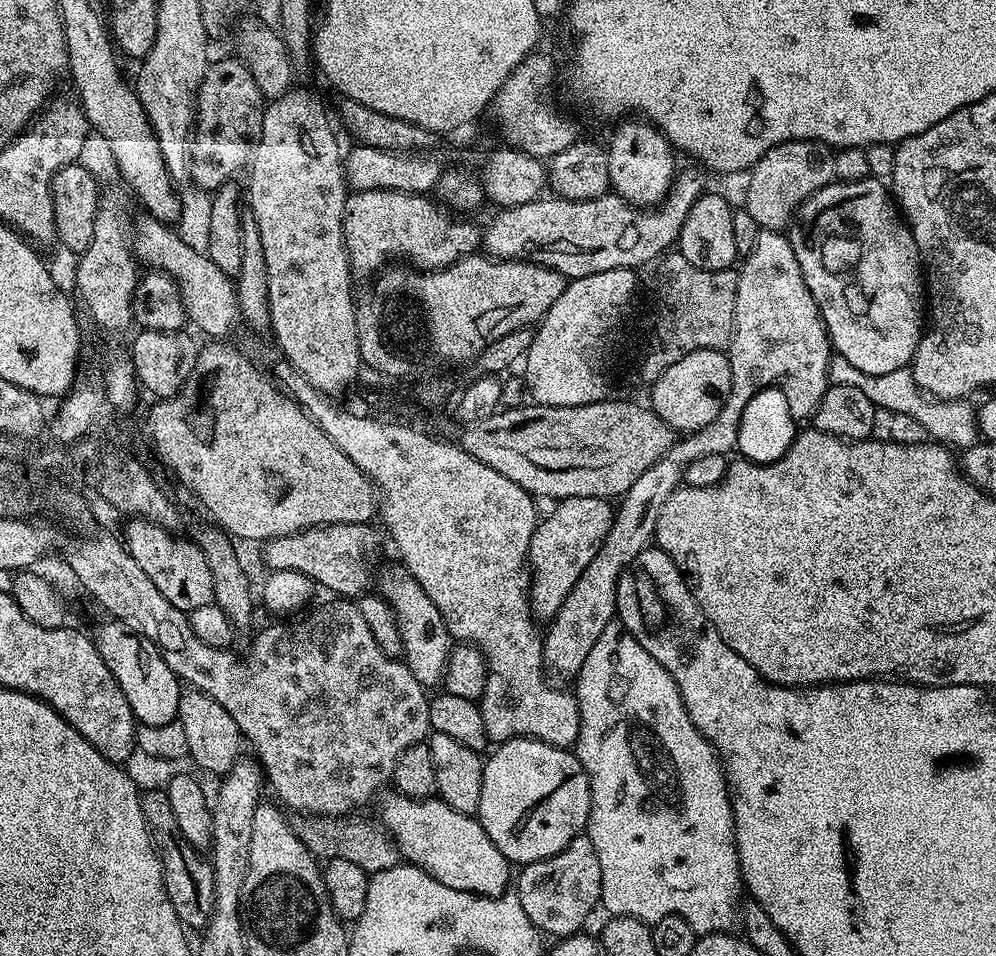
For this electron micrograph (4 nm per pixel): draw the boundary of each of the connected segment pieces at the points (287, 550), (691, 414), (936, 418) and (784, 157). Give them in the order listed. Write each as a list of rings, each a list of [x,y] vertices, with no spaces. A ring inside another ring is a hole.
[[[371,523],[366,524],[323,524],[317,528],[307,528],[289,536],[277,536],[267,541],[268,564],[272,570],[298,570],[306,574],[317,585],[329,588],[340,598],[360,598],[369,591],[368,583],[372,580],[372,571],[380,560],[380,536],[372,529]]]
[[[694,350],[670,365],[657,380],[651,381],[650,407],[677,433],[697,432],[718,418],[718,410],[732,389],[732,367],[721,350]]]
[[[833,355],[828,362],[828,378],[833,384],[858,386],[858,390],[862,390],[862,394],[866,394],[866,398],[870,398],[870,402],[877,408],[902,410],[902,414],[910,414],[910,418],[918,418],[918,422],[922,422],[929,437],[937,444],[963,450],[978,443],[977,409],[971,408],[967,399],[949,402],[929,398],[920,391],[920,387],[916,385],[912,375],[905,375],[904,380],[900,380],[902,378],[901,370],[890,370],[890,374],[878,374],[877,376],[862,374],[862,370],[858,370],[858,366],[850,366],[850,362],[846,362],[846,358]]]
[[[817,140],[782,142],[752,165],[746,179],[748,189],[744,192],[743,211],[748,212],[754,222],[758,222],[761,230],[778,232],[791,225],[806,198],[836,180],[834,152],[827,144],[820,144]]]

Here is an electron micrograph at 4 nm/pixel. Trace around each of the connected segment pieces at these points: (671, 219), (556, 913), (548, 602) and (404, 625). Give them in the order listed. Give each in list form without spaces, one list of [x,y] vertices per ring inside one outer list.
[[[691,167],[685,172],[677,171],[671,190],[654,208],[634,208],[615,194],[593,200],[541,198],[522,206],[500,208],[488,228],[486,224],[483,229],[483,251],[501,260],[529,260],[552,268],[565,278],[619,268],[640,270],[643,264],[663,257],[679,241],[690,206],[706,191],[705,173],[699,167]]]
[[[586,834],[576,836],[558,854],[533,864],[525,864],[519,869],[520,889],[518,895],[522,902],[522,910],[526,910],[526,918],[541,933],[548,932],[552,938],[574,936],[588,920],[588,915],[600,904],[600,887],[602,886],[602,870],[598,866],[598,854],[594,850],[594,842]]]
[[[575,496],[559,501],[548,517],[537,523],[532,535],[532,545],[528,551],[530,568],[534,575],[530,580],[530,599],[532,611],[540,622],[551,622],[562,602],[566,602],[566,594],[574,590],[574,582],[582,578],[582,570],[590,566],[594,554],[604,544],[606,534],[610,534],[610,526],[614,508],[602,496]]]
[[[400,566],[381,578],[378,592],[392,607],[396,615],[404,647],[402,659],[407,664],[410,674],[414,674],[414,678],[418,678],[418,682],[425,690],[439,689],[454,641],[448,635],[446,622],[442,622],[442,614],[438,614],[438,606],[434,606],[434,602],[430,602],[426,590],[422,590],[420,583]]]

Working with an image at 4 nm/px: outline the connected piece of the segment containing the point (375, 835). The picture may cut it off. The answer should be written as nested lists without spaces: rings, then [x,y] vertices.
[[[309,817],[301,825],[297,825],[297,832],[300,841],[307,846],[308,851],[320,860],[342,860],[352,862],[359,866],[362,871],[369,874],[381,872],[382,870],[392,869],[400,862],[400,855],[395,844],[395,840],[389,835],[387,829],[378,824],[374,826],[368,822],[356,822],[354,818],[343,817]]]

